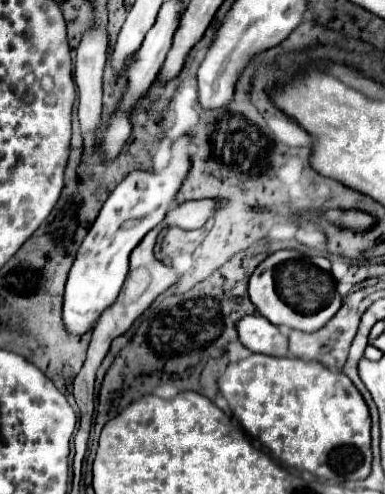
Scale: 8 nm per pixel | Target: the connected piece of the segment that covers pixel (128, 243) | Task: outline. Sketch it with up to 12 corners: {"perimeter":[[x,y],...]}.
{"perimeter":[[190,158],[132,172],[86,234],[64,294],[64,328],[90,332],[158,226]]}

